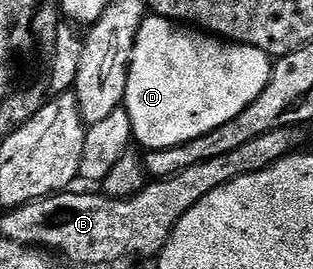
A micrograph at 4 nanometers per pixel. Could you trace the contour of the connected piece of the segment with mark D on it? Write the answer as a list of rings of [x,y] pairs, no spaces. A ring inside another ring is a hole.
[[[144,16],[131,51],[129,78],[122,102],[129,114],[134,143],[140,144],[138,147],[143,150],[172,148],[193,142],[193,138],[201,138],[217,130],[217,126],[225,126],[225,122],[233,122],[233,118],[265,90],[272,67],[272,57],[248,44],[232,44],[163,16]]]

